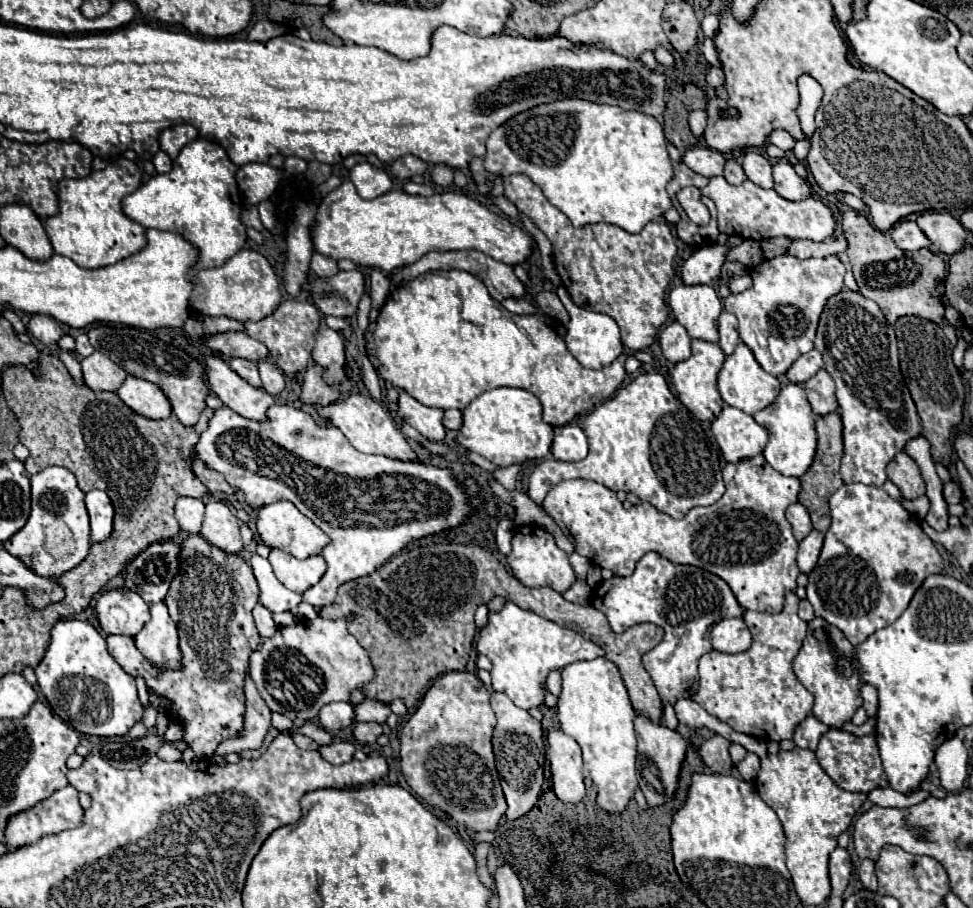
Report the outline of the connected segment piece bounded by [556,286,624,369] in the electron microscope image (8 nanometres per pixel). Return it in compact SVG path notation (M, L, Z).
M559 286L556 293L570 315L568 333L566 333L568 351L576 357L576 361L580 365L584 365L588 369L602 369L602 367L610 365L624 351L622 341L620 341L620 329L618 329L616 321L604 313L594 313L594 311L586 311L582 307L576 307L564 286Z

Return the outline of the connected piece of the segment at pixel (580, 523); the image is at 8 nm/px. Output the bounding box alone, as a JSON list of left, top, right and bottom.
[544,455,800,613]

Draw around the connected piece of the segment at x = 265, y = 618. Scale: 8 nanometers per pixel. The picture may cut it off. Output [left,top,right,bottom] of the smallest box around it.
[252,605,276,637]

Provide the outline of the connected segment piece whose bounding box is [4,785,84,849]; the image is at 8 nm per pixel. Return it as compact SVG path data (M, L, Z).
M68 785L68 787L64 787L64 789L54 791L46 801L38 803L34 809L28 809L26 813L20 813L20 815L12 817L12 819L10 819L10 825L8 825L8 829L6 829L4 841L6 841L6 845L12 847L12 849L18 849L18 847L22 847L22 845L30 845L30 843L38 841L38 839L44 837L44 835L60 833L60 831L64 831L64 829L74 829L74 827L78 827L78 825L82 823L82 813L84 813L84 809L82 809L80 803L78 803L78 791L76 791L72 785Z

